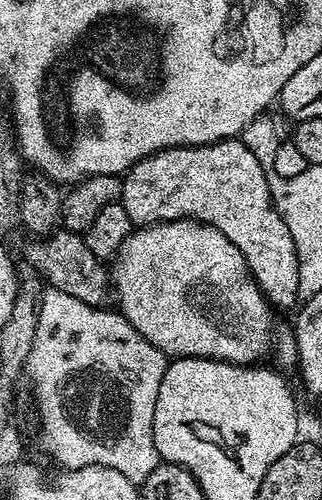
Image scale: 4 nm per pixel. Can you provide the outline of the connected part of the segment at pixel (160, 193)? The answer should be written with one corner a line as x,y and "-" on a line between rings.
240,138
187,148
163,148
153,156
144,157
125,173
120,203
124,210
128,210
128,218
134,226
187,218
210,224
216,230
220,230
220,234
224,234
224,238
228,238
228,242
232,242
236,250
240,250
240,254
244,254
244,262
250,268
250,275
254,277
260,290
275,309
295,307
299,299
300,282
296,246
292,242
292,234
288,234
288,226
284,226
284,218
274,208
268,190
268,178
264,178
264,170
260,170
256,154
252,154
252,150
248,150
248,146
244,146

